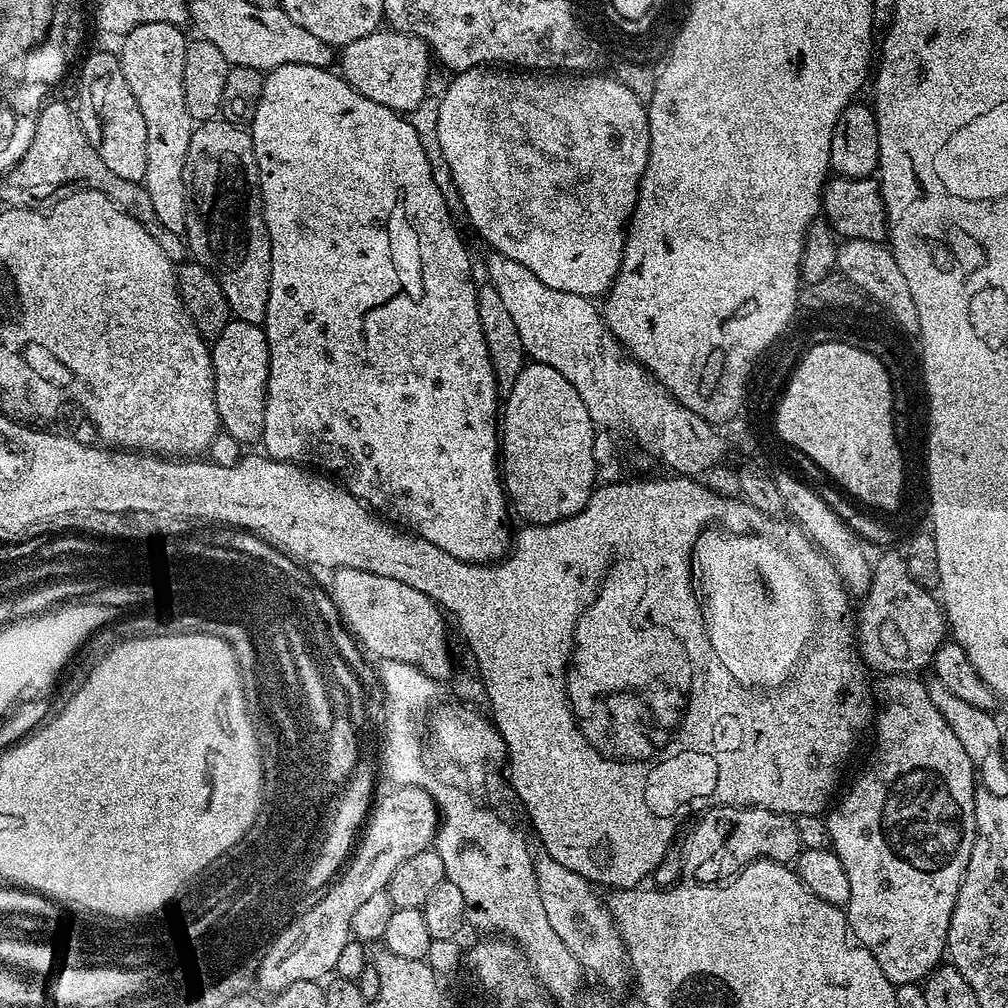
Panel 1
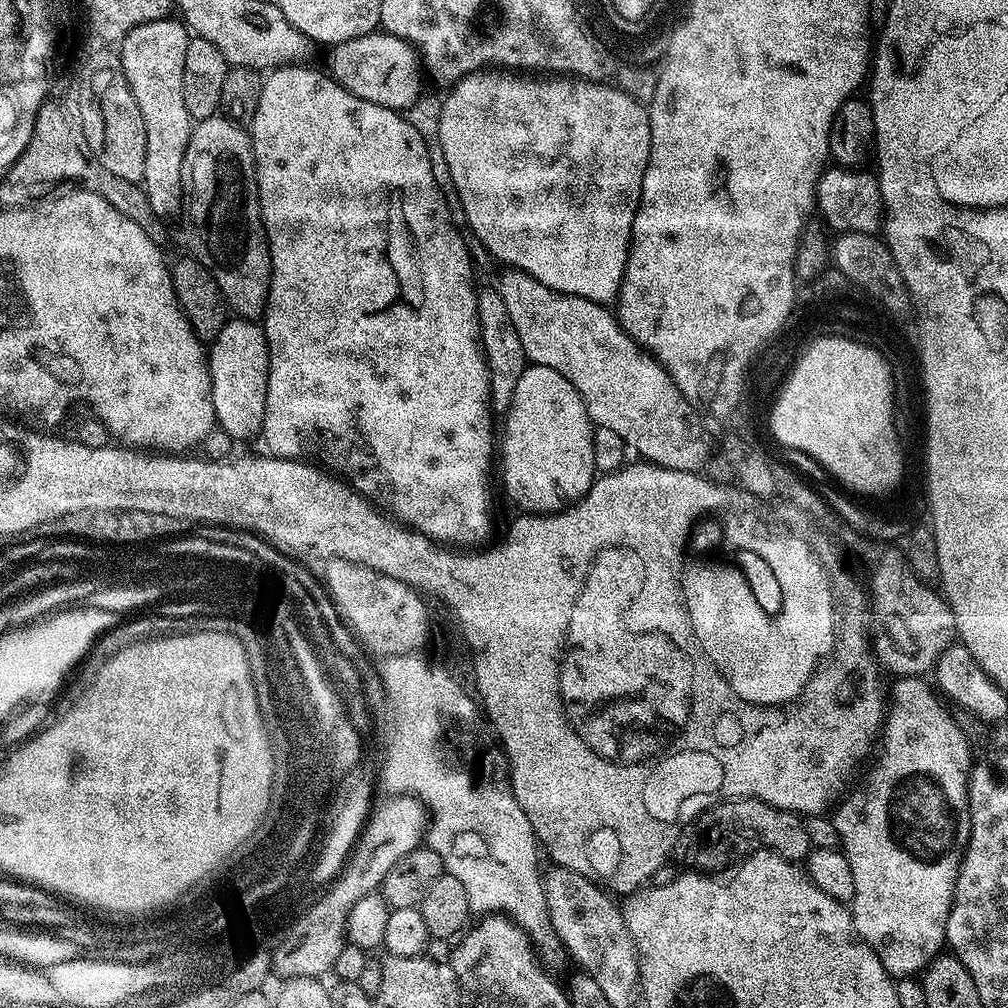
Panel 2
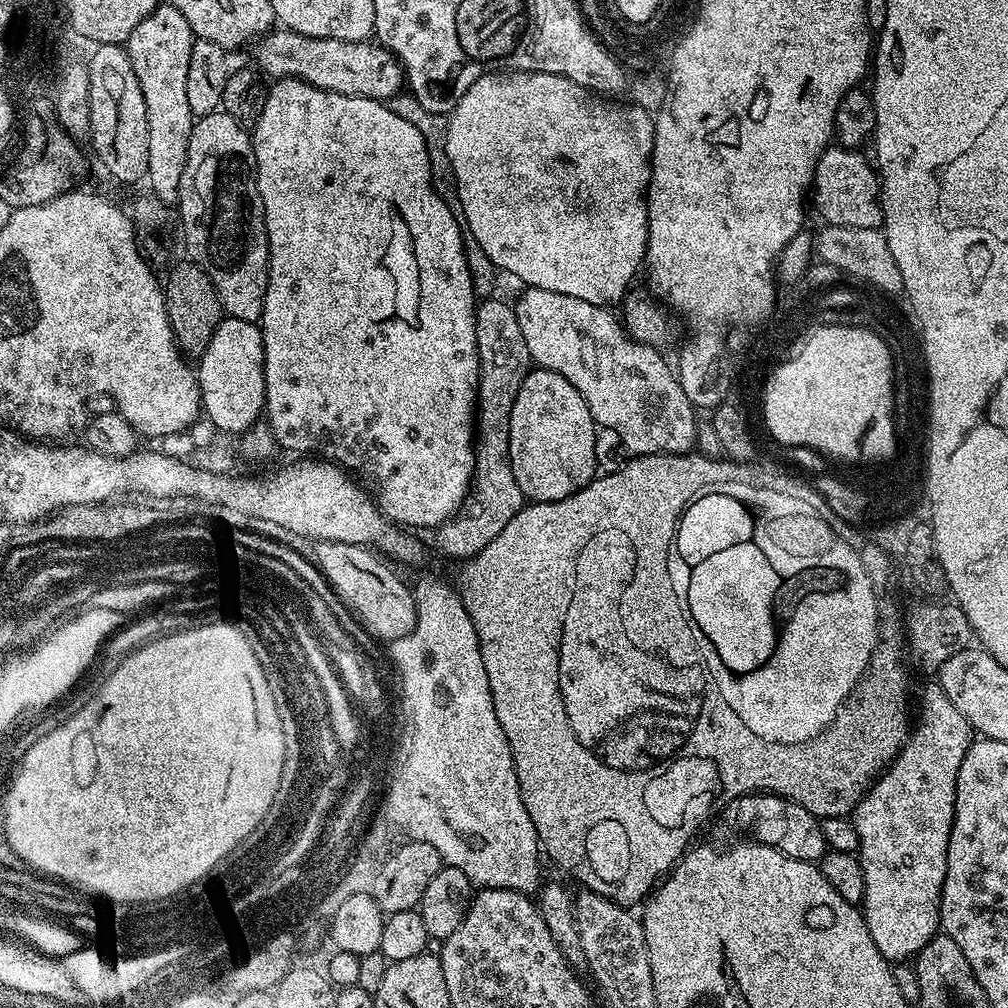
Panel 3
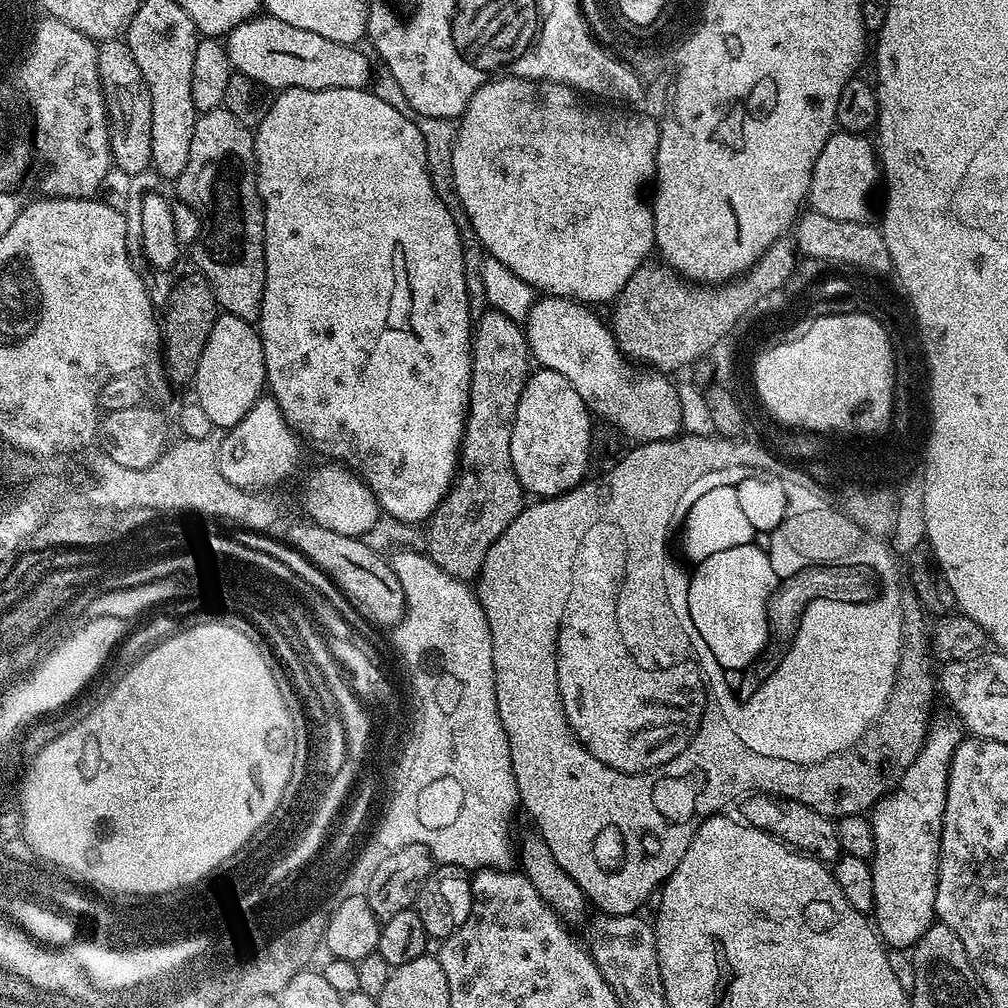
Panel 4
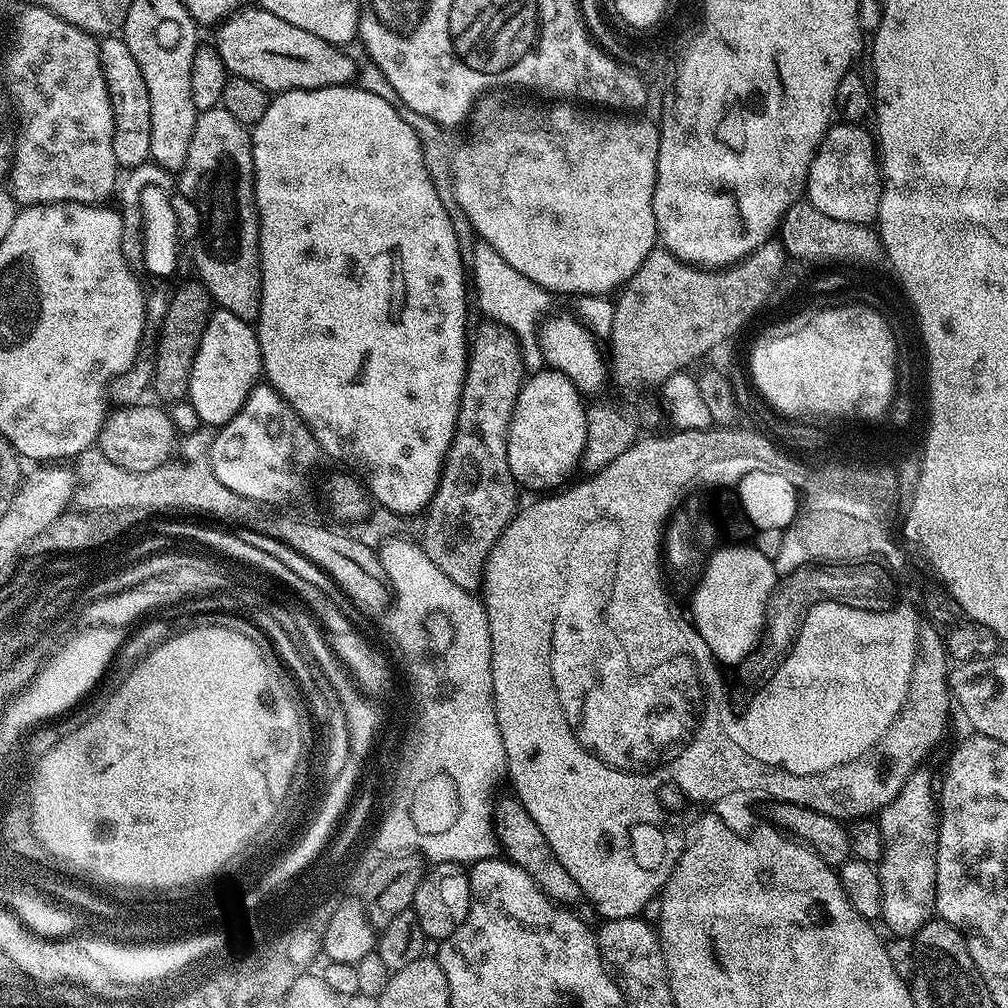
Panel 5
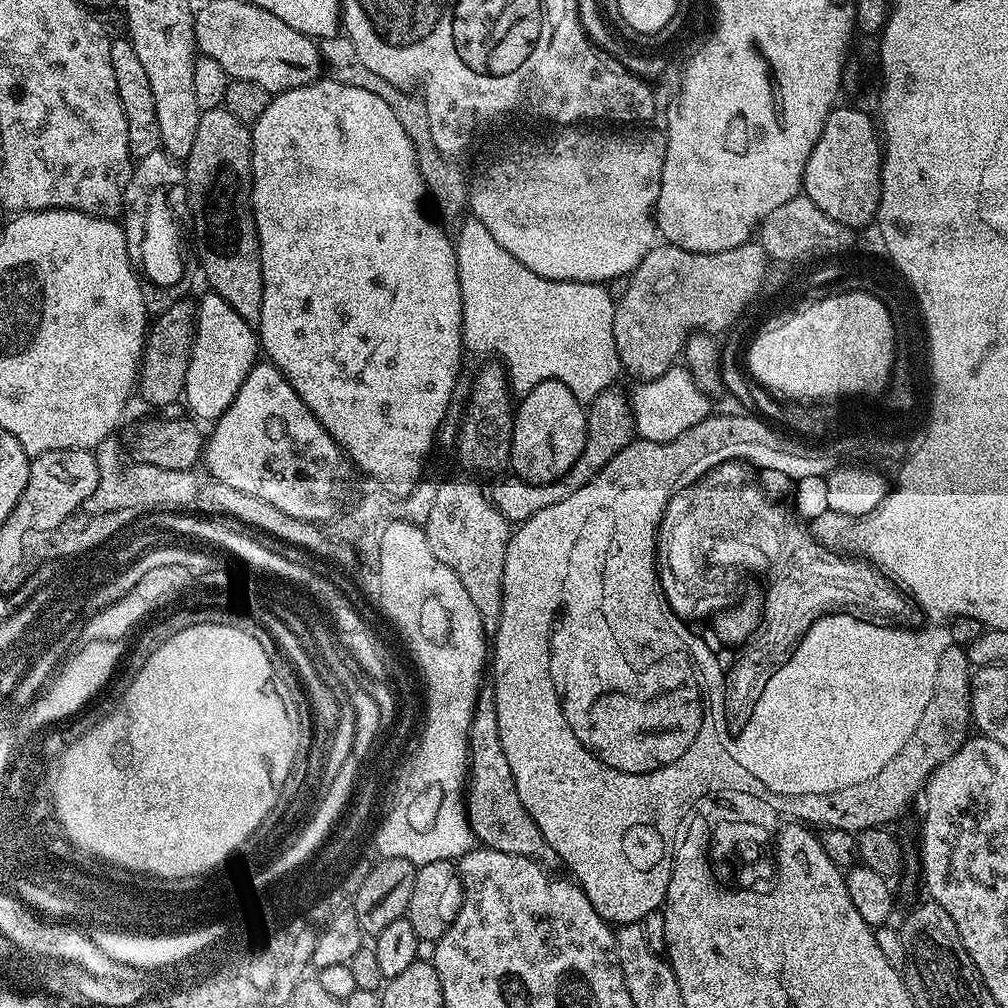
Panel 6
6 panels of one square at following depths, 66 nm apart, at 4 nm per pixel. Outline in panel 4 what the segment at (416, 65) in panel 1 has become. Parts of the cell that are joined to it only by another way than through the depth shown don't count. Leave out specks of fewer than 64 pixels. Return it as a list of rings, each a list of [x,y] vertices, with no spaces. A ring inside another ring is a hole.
[[[257,14],[252,19],[234,26],[234,30],[226,37],[226,47],[233,69],[241,76],[257,80],[268,90],[367,89],[373,79],[371,62],[362,53],[356,52],[360,50],[353,45],[330,42],[322,38],[322,34],[313,34],[311,30],[290,26],[282,22],[282,18],[267,14]]]

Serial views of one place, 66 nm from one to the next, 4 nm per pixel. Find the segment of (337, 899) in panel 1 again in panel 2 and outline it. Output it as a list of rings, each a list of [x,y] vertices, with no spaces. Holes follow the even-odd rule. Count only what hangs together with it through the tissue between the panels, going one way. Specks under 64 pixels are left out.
[[[388,798],[385,804],[377,803],[371,809],[370,815],[359,834],[343,866],[336,876],[328,893],[317,904],[309,903],[295,917],[289,932],[277,943],[272,952],[272,968],[280,978],[289,976],[323,977],[332,972],[334,958],[344,948],[346,943],[345,924],[350,910],[358,898],[366,898],[366,894],[377,891],[383,885],[386,874],[410,850],[421,847],[422,837],[418,834],[420,816],[410,801],[403,798]]]

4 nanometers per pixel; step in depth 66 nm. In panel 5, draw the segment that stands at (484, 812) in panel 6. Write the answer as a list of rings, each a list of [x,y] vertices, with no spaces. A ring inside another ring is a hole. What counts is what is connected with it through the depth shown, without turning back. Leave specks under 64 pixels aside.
[[[507,795],[501,800],[499,797],[492,809],[492,830],[496,834],[499,851],[513,864],[526,870],[526,874],[530,874],[530,878],[534,878],[536,885],[552,900],[568,906],[573,905],[574,900],[581,899],[578,882],[574,882],[574,878],[566,874],[566,866],[562,866],[562,862],[554,858],[554,850],[550,850],[550,842],[546,842],[542,830],[538,830],[538,822],[534,822],[534,818],[526,814],[526,806],[522,806],[522,802],[517,800],[515,795]]]

